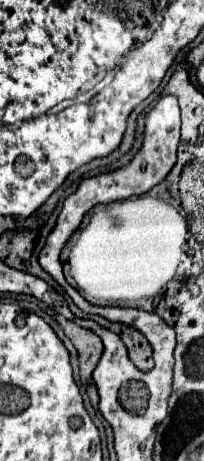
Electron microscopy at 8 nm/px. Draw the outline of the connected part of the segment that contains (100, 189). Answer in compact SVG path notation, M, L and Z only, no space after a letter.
M163 96L157 106L149 112L147 116L147 124L145 124L145 140L143 140L143 148L141 152L135 154L135 158L131 160L129 166L115 170L115 172L105 172L93 178L87 178L81 182L81 186L77 188L75 194L71 194L65 204L63 210L57 218L57 226L53 228L48 235L45 243L45 248L39 254L39 262L43 266L45 272L51 274L51 278L55 282L59 282L63 286L63 290L69 294L69 298L83 310L89 314L99 314L111 322L119 322L119 324L127 324L137 328L137 308L119 308L119 306L95 306L89 304L73 286L67 284L63 270L61 270L61 262L59 262L59 252L62 251L64 245L79 228L83 216L95 206L95 204L107 204L107 202L115 202L115 200L125 200L131 196L139 196L149 192L153 186L157 186L159 182L165 180L165 176L171 172L171 168L175 166L175 156L177 156L177 144L179 144L179 128L181 128L181 118L179 118L179 104L175 100L175 96Z

